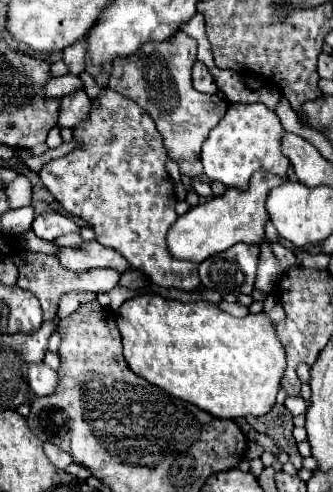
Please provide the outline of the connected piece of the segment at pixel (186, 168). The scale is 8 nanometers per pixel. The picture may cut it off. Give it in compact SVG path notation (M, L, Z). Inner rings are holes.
M173 33L169 41L157 43L151 41L149 45L141 45L133 57L117 57L113 61L109 89L121 93L135 101L141 109L149 113L155 121L159 135L163 137L163 145L169 155L179 163L181 173L187 177L203 175L201 165L201 145L207 139L209 131L221 121L227 111L227 101L219 95L205 95L199 93L191 83L191 67L197 61L197 41L187 33Z

